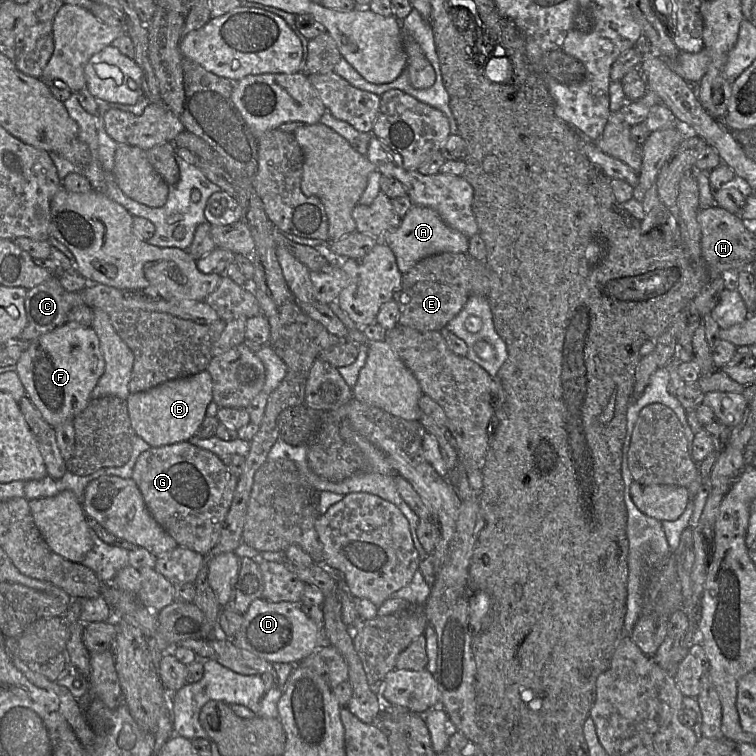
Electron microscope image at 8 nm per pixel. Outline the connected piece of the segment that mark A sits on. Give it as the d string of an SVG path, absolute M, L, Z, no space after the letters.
M413 205L401 219L398 228L385 233L379 240L384 242L394 253L399 271L407 273L417 262L425 257L450 252L467 253L469 238L449 227L431 208Z

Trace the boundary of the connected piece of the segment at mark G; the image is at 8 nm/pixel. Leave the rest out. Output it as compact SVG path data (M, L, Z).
M188 441L152 447L139 455L131 478L151 516L176 543L208 555L219 541L238 482L222 459Z

